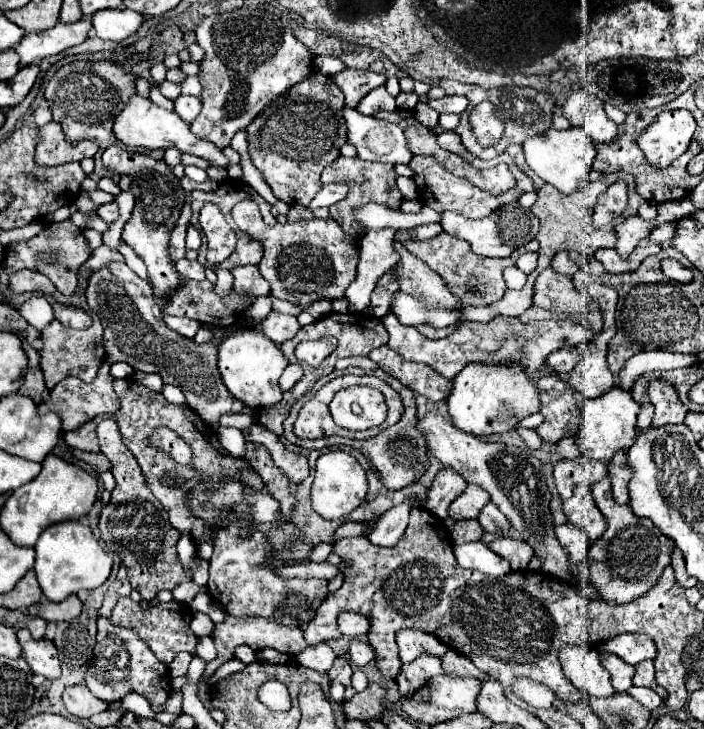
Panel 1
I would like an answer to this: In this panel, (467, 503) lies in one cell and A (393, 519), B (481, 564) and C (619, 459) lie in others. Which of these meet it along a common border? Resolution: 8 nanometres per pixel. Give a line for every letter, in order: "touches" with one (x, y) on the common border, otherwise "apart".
A: apart
B: apart
C: apart

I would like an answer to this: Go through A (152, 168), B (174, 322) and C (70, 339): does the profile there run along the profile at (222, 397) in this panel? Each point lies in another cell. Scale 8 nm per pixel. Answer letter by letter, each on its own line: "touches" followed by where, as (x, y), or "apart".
A: touches (151, 286)
B: touches (173, 330)
C: touches (100, 322)

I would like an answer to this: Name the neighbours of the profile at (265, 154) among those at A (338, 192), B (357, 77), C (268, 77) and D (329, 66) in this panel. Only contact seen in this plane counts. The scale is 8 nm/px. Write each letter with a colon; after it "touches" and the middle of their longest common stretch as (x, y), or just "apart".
A: touches (315, 195)
B: touches (339, 89)
C: touches (279, 96)
D: touches (321, 72)

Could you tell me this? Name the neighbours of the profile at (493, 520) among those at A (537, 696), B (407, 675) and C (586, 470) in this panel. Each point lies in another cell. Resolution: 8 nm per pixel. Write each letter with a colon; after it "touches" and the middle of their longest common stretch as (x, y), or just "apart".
A: apart
B: apart
C: apart

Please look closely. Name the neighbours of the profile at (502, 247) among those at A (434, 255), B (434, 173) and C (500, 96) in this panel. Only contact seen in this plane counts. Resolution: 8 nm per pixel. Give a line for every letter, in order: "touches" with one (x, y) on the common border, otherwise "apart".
A: touches (473, 250)
B: touches (480, 217)
C: apart

